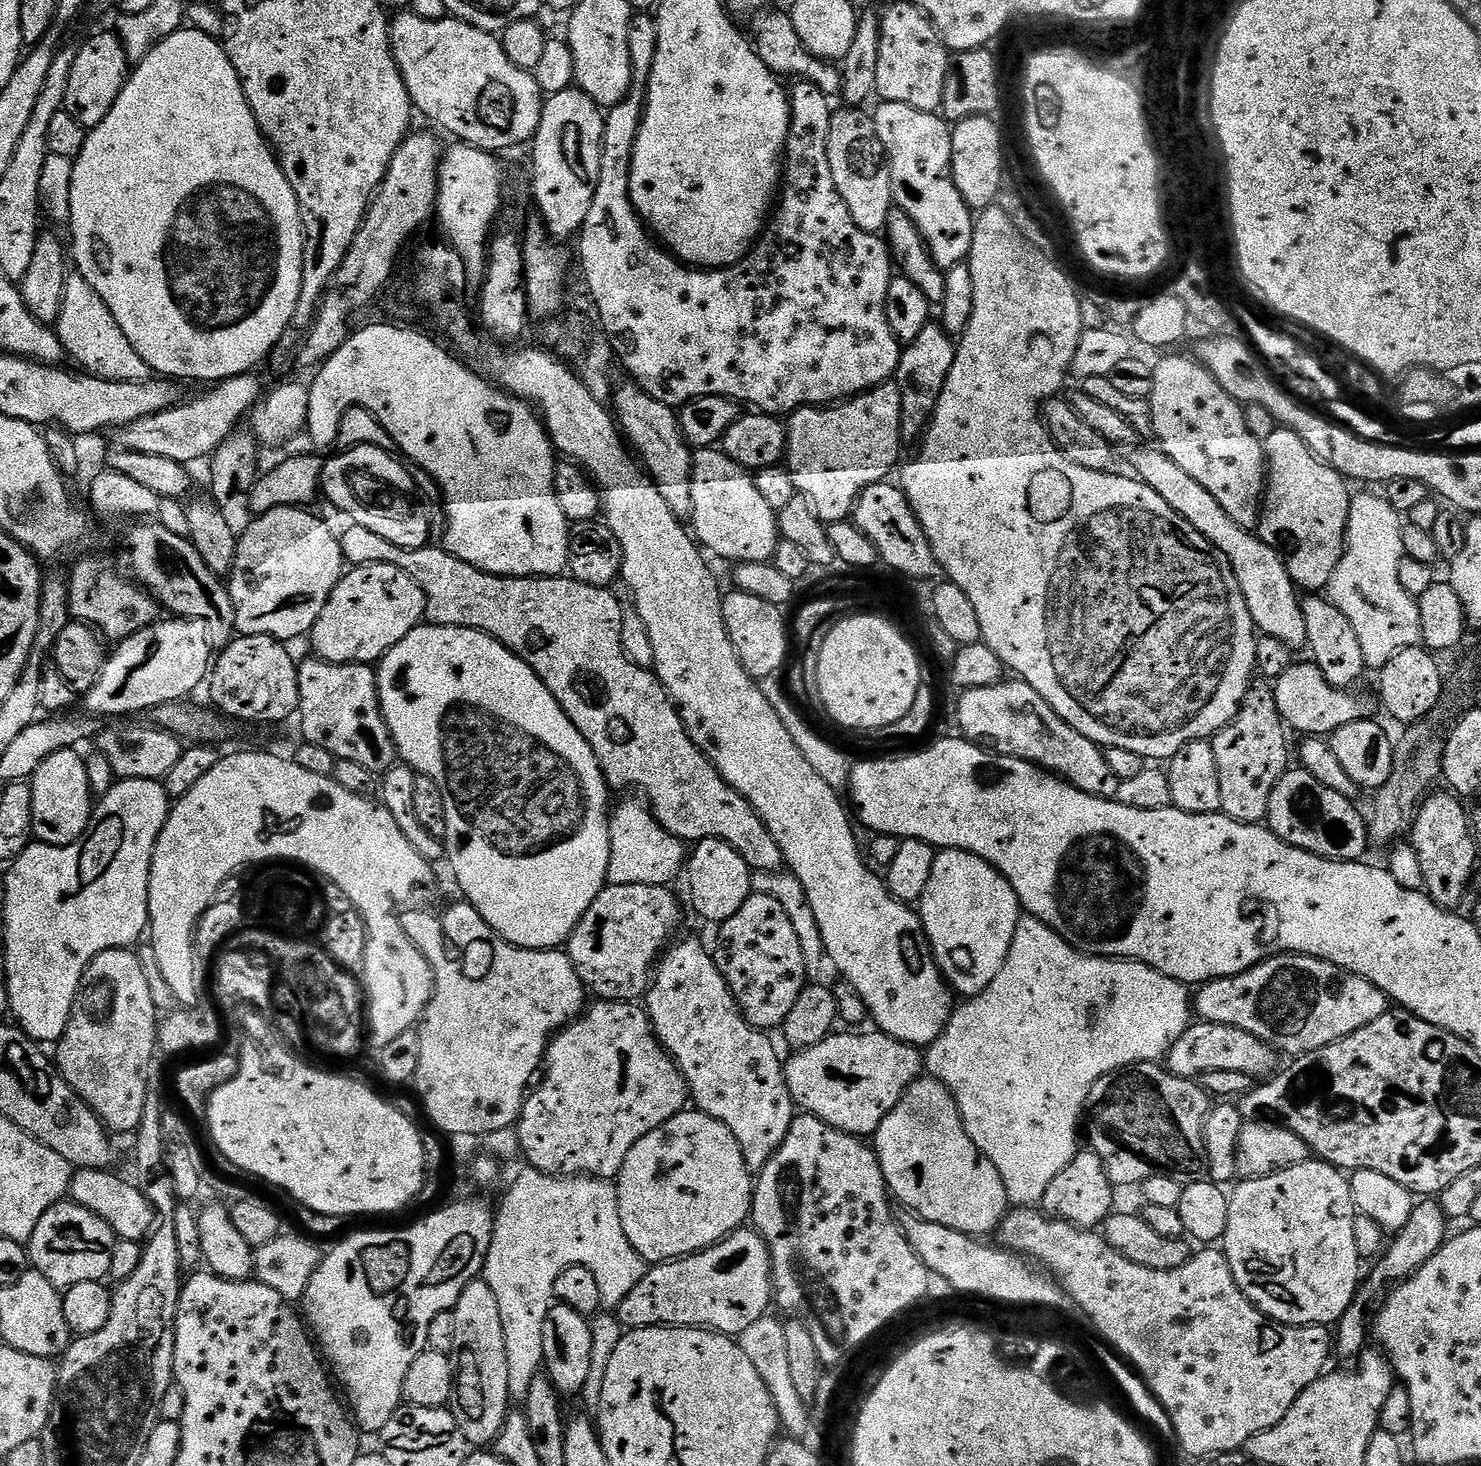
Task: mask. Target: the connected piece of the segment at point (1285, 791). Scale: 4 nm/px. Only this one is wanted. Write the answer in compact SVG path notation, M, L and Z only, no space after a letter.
M1299 766L1289 767L1278 778L1274 794L1270 796L1266 826L1282 842L1306 850L1324 860L1347 860L1360 862L1365 859L1364 851L1370 848L1368 820L1356 809L1357 805L1338 790L1322 786L1314 774Z

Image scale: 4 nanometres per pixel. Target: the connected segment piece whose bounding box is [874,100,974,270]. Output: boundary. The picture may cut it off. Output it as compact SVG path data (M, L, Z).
M885 100L877 103L874 119L878 138L886 153L886 163L890 182L892 183L892 198L895 207L901 208L910 216L914 226L918 228L924 239L925 246L934 262L945 270L956 264L967 261L970 246L974 238L974 212L966 206L964 199L958 194L958 186L954 186L952 177L952 128L943 115L936 112L914 110L914 106L906 106L902 102Z

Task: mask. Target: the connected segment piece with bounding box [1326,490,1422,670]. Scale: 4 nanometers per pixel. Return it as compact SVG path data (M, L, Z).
M1368 490L1361 492L1364 493L1353 495L1350 502L1342 562L1338 562L1334 578L1330 578L1326 596L1350 618L1350 626L1354 626L1354 634L1358 634L1362 646L1365 665L1379 670L1394 654L1421 643L1422 622L1417 597L1406 594L1402 582L1398 582L1398 565L1405 556L1402 513L1394 510L1383 495L1371 496Z

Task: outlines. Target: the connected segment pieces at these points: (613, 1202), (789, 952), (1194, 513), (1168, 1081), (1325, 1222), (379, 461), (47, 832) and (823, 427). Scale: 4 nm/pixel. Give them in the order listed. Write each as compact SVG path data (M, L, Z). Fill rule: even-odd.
M524 1166L520 1177L512 1184L500 1212L495 1213L492 1229L490 1266L485 1267L482 1278L494 1290L498 1302L498 1314L502 1314L502 1330L506 1338L506 1370L508 1394L513 1401L522 1402L530 1394L530 1382L544 1368L542 1330L548 1312L554 1303L554 1282L558 1274L571 1264L586 1266L594 1278L598 1278L598 1290L602 1290L601 1309L619 1309L622 1298L642 1282L649 1265L630 1246L626 1230L622 1230L622 1217L618 1214L618 1194L612 1180L598 1180L591 1176L547 1176L537 1168Z
M762 893L748 896L742 904L742 910L738 910L738 914L734 914L734 918L730 918L725 924L719 925L718 932L720 941L714 947L714 955L720 972L740 1004L740 1012L746 1022L750 1027L761 1030L779 1029L786 1022L790 1010L794 1010L794 1002L798 1002L798 994L802 994L808 979L802 945L782 902Z
M1151 447L1135 449L1137 452L1130 456L1131 471L1228 559L1234 578L1238 578L1238 586L1242 586L1242 598L1246 598L1250 618L1257 629L1265 636L1278 638L1278 642L1286 642L1286 646L1294 650L1303 649L1308 639L1306 618L1302 618L1302 596L1290 578L1279 551L1260 539L1255 531L1238 526L1238 522L1234 522L1234 518L1218 506L1214 494L1210 494L1206 486L1194 482L1194 478L1190 478L1190 474L1186 474L1186 470L1182 470L1182 466L1178 466L1178 462L1160 451L1159 447Z
M1156 1062L1133 1064L1092 1087L1086 1108L1087 1147L1102 1158L1116 1186L1140 1186L1155 1176L1195 1182L1208 1171L1204 1127L1209 1111L1210 1097L1196 1080L1175 1076Z
M1309 1158L1281 1172L1241 1179L1231 1189L1228 1209L1230 1218L1224 1231L1222 1251L1230 1262L1234 1282L1238 1282L1242 1294L1246 1294L1259 1312L1280 1324L1297 1326L1332 1326L1344 1317L1362 1284L1362 1261L1354 1243L1354 1222L1358 1213L1352 1185L1341 1169L1322 1159Z
M354 446L347 450L340 450L329 460L323 461L320 470L320 488L322 496L325 496L334 507L340 512L345 512L349 516L352 524L362 526L370 530L371 533L378 534L380 538L385 538L391 544L398 545L404 549L423 548L429 543L430 524L426 520L400 520L387 516L384 512L379 512L376 508L367 508L358 497L352 493L352 484L348 481L351 472L365 472L368 476L373 476L376 480L381 480L384 484L389 484L392 488L397 488L400 492L416 492L414 482L410 482L410 474L407 467L399 464L393 453L386 450L378 450L378 446Z
M76 748L58 750L58 754L50 754L50 758L46 758L32 775L32 835L39 843L65 848L81 840L92 823L94 797L90 778L86 776L88 762L78 753Z
M885 382L835 406L799 408L787 417L788 473L824 525L849 519L862 490L891 477L902 447L901 414L902 394L895 382Z

